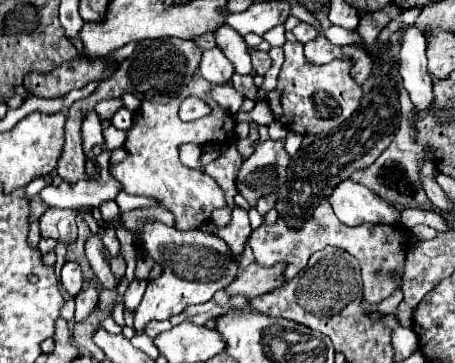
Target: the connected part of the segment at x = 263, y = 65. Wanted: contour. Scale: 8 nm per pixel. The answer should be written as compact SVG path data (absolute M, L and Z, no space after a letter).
M255 51L251 54L251 58L256 59L256 57L262 57L258 63L254 63L256 73L258 75L266 75L266 71L272 67L272 59L270 59L270 55L268 55L266 51Z

